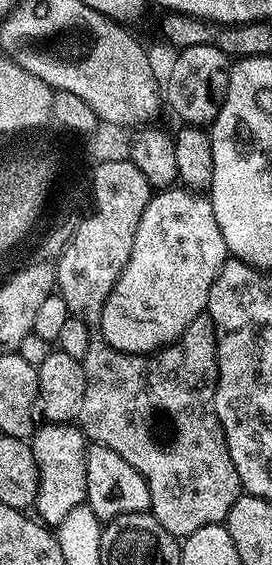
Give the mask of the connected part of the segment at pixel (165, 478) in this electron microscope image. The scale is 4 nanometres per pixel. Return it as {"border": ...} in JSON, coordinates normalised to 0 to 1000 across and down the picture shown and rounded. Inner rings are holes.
{"border":[[[757,554],[728,558],[640,607],[537,628],[471,628],[463,621],[415,618],[375,600],[379,582],[360,575],[327,577],[327,596],[338,600],[327,611],[327,625],[313,625],[313,632],[298,639],[313,653],[313,703],[298,708],[298,731],[283,743],[305,768],[320,772],[335,784],[386,788],[401,795],[415,795],[423,802],[441,804],[445,809],[460,809],[460,816],[474,816],[474,823],[489,823],[489,830],[504,830],[504,837],[518,837],[518,844],[533,844],[555,874],[551,910],[566,912],[574,922],[621,945],[647,950],[684,950],[754,929],[820,926],[842,901],[857,901],[857,894],[879,885],[886,864],[871,844],[871,830],[857,823],[857,809],[842,809],[820,754],[790,729],[790,676],[805,665],[805,634],[798,632],[787,568]]]}

